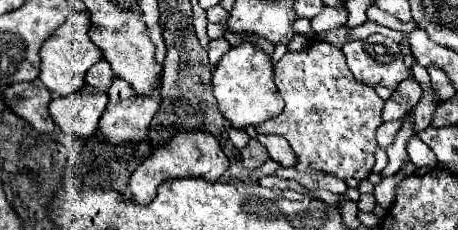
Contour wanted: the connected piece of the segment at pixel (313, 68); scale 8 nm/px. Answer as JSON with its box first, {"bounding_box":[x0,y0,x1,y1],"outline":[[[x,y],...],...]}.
{"bounding_box":[257,41,383,180],"outline":[[[313,41],[303,52],[287,52],[275,64],[275,86],[285,100],[285,108],[279,116],[267,120],[265,124],[259,124],[257,132],[283,136],[291,144],[293,152],[297,154],[297,170],[311,168],[315,172],[327,172],[343,180],[345,178],[365,180],[371,174],[375,162],[373,154],[377,148],[375,130],[383,124],[381,120],[383,100],[375,94],[371,86],[361,84],[359,80],[353,78],[341,49]]]}

